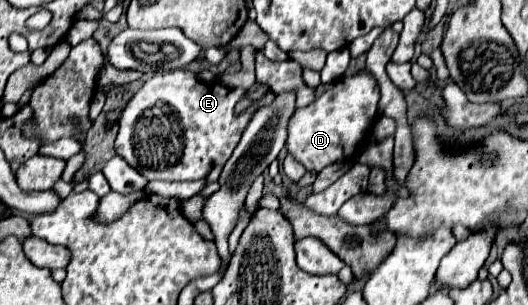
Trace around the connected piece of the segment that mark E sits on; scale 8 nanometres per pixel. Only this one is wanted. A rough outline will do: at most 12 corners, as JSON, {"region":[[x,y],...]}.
{"region":[[154,75],[116,153],[148,181],[224,167],[252,115],[244,89]]}

